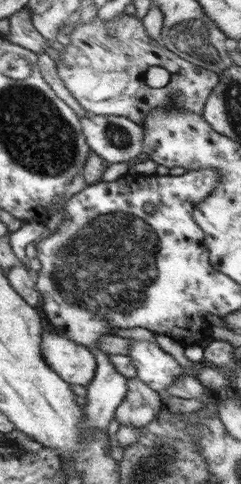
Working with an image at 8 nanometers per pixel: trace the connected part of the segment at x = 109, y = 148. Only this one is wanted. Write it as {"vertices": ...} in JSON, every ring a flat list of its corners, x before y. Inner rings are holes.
{"vertices":[[89,112,84,117,78,117,78,119,82,120,82,127,91,151,100,155,110,164,128,162,142,153,144,128,131,119,116,115,94,115,94,113]]}

